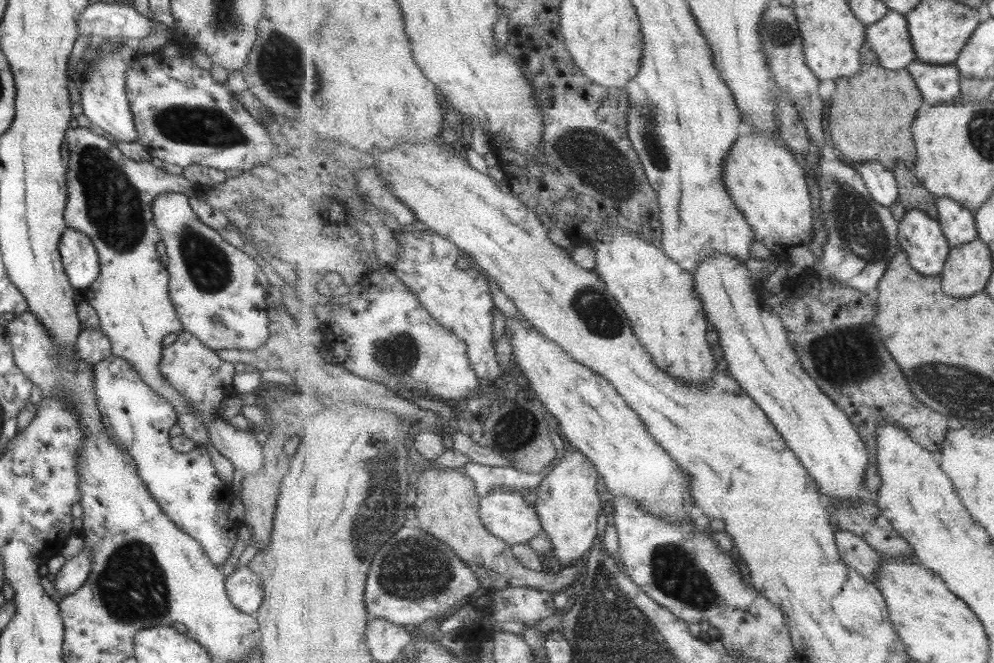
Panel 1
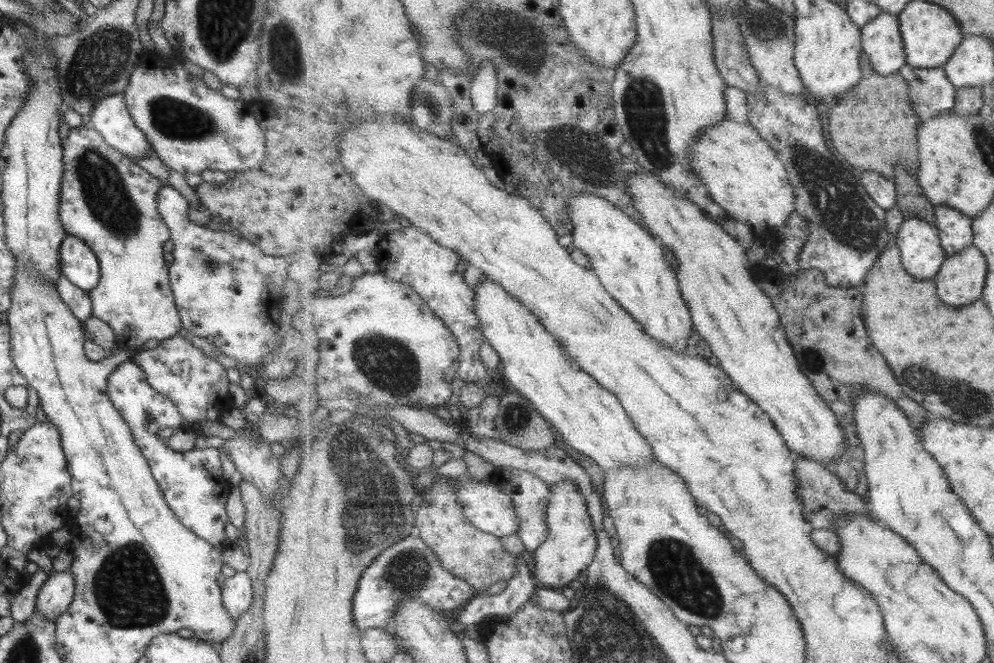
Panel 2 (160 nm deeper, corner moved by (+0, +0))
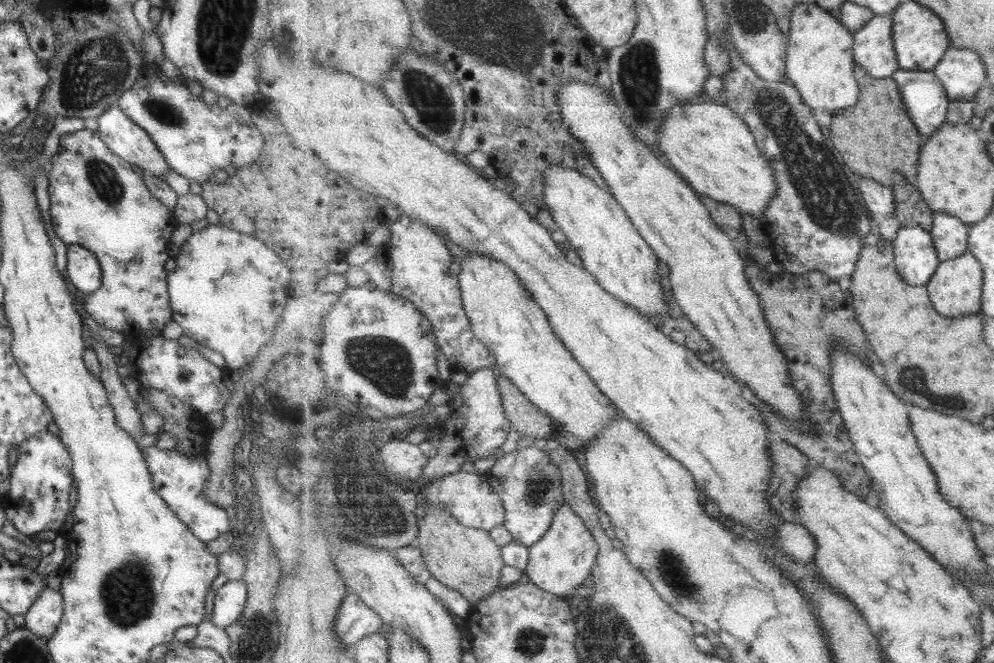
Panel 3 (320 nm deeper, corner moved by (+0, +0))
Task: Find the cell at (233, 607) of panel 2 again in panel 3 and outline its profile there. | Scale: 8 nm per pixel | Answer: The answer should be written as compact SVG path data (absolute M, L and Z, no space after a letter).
M241 580L225 582L214 592L210 621L217 628L233 624L246 603L246 589Z

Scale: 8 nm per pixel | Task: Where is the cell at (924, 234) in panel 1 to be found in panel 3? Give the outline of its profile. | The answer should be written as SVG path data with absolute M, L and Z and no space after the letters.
M919 224L902 226L893 241L896 267L913 286L925 286L936 274L940 257L932 233Z

